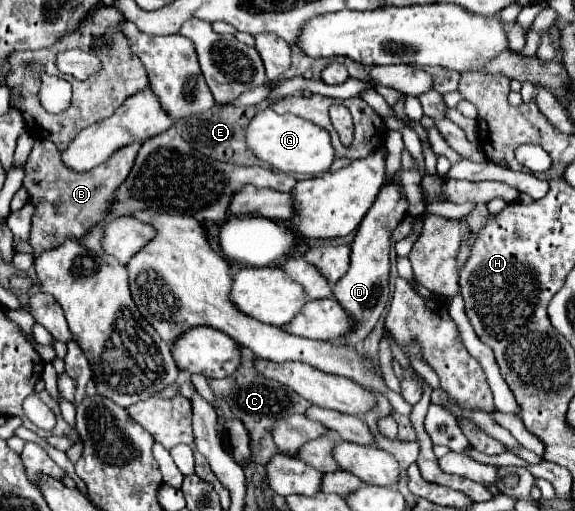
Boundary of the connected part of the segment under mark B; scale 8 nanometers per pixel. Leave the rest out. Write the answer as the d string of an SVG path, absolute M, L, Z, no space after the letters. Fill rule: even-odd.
M36 141L28 161L26 161L26 179L24 187L28 189L30 201L36 203L36 213L32 217L30 243L34 255L40 255L46 249L60 245L66 237L82 237L92 225L96 225L108 211L114 189L128 177L134 157L140 149L140 143L132 143L118 153L114 153L106 163L86 171L76 173L68 171L60 159L60 151L52 141Z

